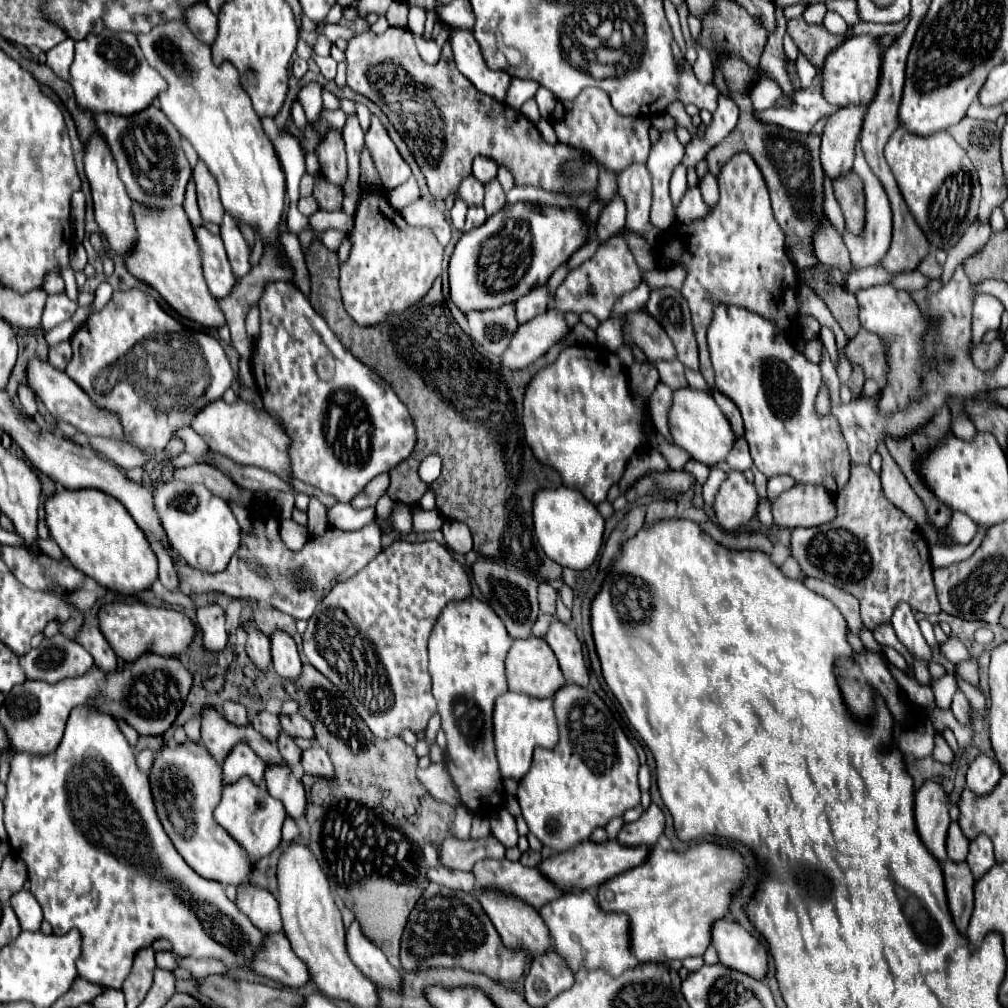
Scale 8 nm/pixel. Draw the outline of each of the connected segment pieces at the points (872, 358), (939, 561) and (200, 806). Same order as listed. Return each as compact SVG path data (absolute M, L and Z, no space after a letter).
M859 329L857 337L847 345L847 357L851 363L863 367L865 377L883 385L883 379L889 371L889 359L885 355L885 343L881 343L879 335L873 335L865 329Z
M980 529L974 539L967 545L930 546L930 558L933 568L947 567L971 557L981 544L985 533L985 529Z
M191 741L173 749L165 747L157 755L149 777L161 825L187 865L201 877L219 881L221 885L239 885L249 881L253 871L249 857L213 819L213 811L221 799L223 783L221 765L209 755L209 751Z

